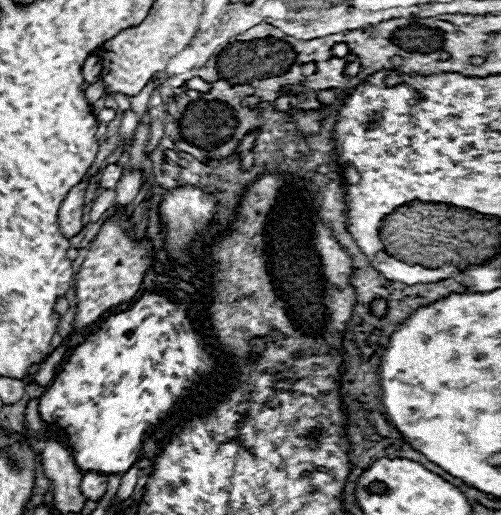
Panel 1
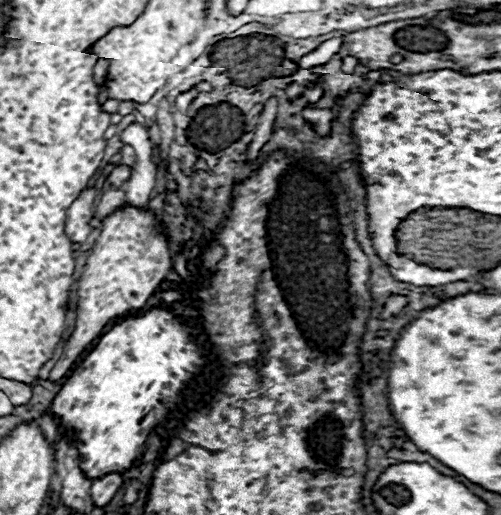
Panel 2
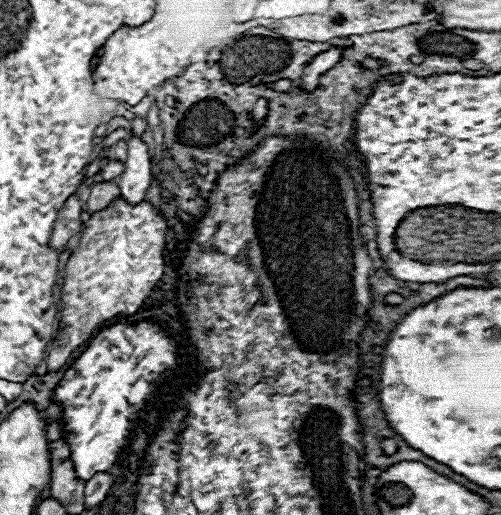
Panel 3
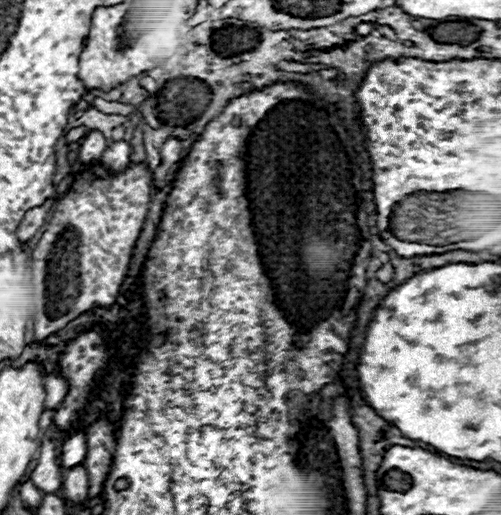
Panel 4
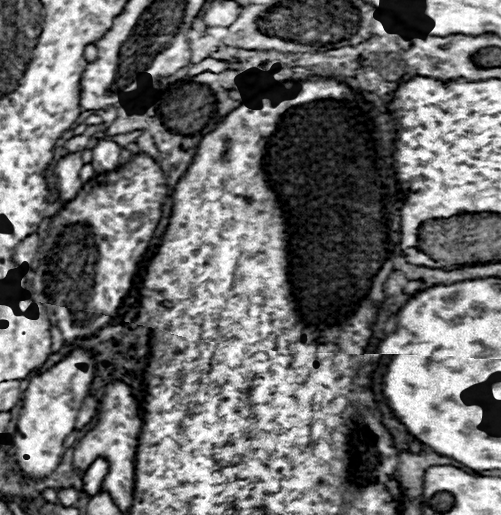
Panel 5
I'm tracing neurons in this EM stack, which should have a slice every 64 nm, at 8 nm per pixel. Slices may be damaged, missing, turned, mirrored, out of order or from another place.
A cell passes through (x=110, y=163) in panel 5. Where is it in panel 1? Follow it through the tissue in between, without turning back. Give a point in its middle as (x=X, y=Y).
(x=111, y=175)

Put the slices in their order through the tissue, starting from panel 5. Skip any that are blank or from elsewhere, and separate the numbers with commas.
5, 4, 3, 2, 1

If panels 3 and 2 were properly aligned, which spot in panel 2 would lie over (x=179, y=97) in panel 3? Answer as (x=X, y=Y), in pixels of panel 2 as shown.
(x=187, y=99)

